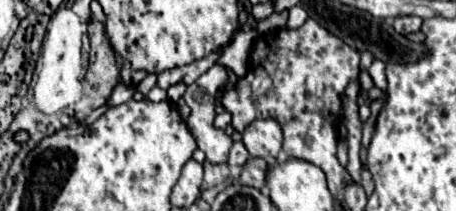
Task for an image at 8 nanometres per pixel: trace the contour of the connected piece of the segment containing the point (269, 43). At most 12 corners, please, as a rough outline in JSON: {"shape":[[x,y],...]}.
{"shape":[[315,19],[261,35],[221,97],[243,133],[275,119],[285,155],[351,177],[333,121],[359,51]]}

